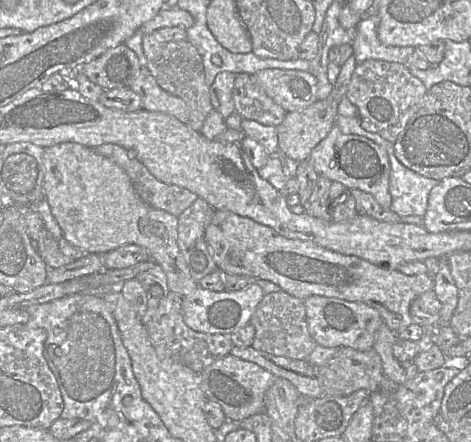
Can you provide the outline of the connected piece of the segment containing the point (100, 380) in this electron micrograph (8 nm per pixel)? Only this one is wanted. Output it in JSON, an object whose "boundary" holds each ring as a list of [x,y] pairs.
{"boundary":[[[102,270],[96,274],[78,277],[62,283],[64,291],[69,296],[56,299],[44,304],[30,305],[25,310],[29,313],[29,320],[25,324],[28,328],[42,328],[47,332],[44,345],[44,356],[49,368],[53,372],[61,391],[64,407],[60,415],[63,419],[83,419],[88,411],[105,412],[104,426],[113,426],[113,421],[122,414],[125,406],[123,398],[130,396],[138,399],[139,385],[132,371],[131,358],[123,345],[117,322],[109,304],[103,295],[109,292],[120,292],[124,283],[106,284]]]}

